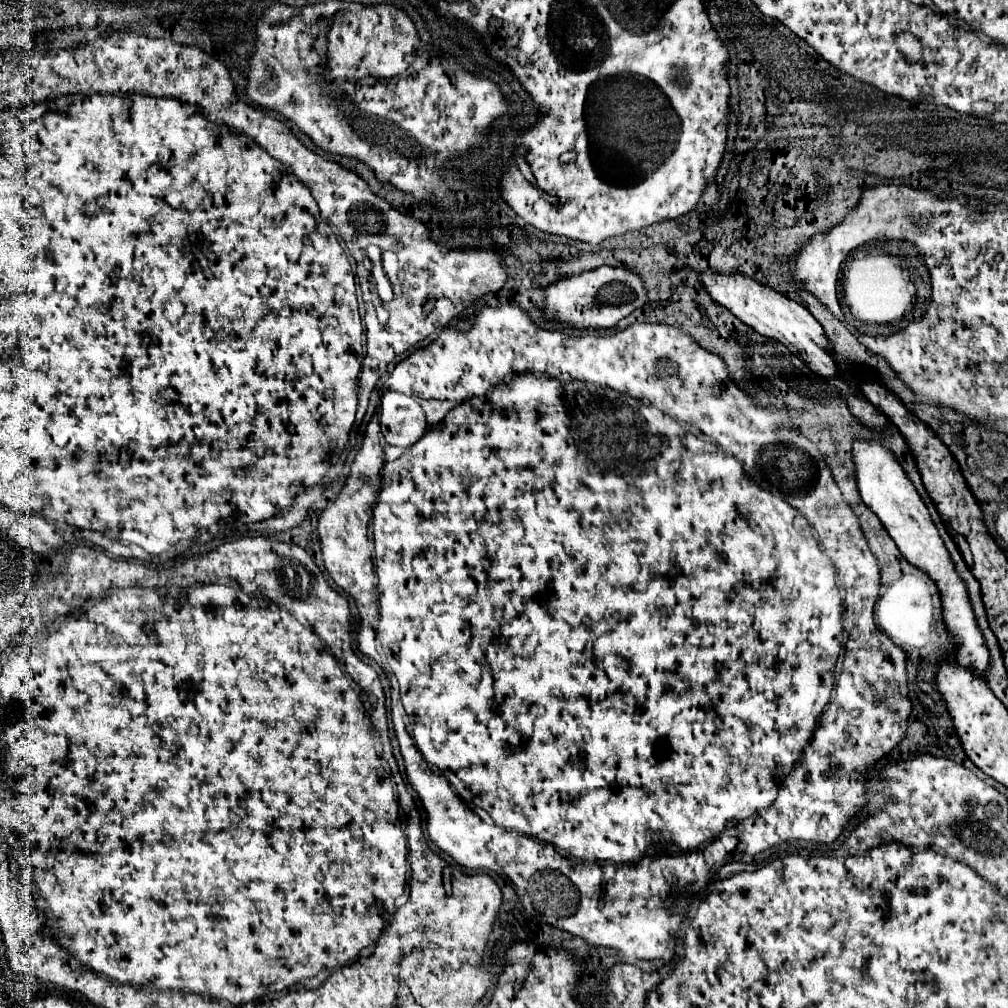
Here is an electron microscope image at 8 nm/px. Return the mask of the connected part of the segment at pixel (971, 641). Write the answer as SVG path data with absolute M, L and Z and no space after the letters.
M856 441L854 463L856 463L856 479L858 479L862 501L878 515L878 519L882 521L888 535L898 545L904 559L914 567L918 567L920 571L924 571L930 579L934 579L942 597L942 609L944 609L942 619L944 619L946 631L952 639L960 639L960 655L956 655L956 659L960 659L960 663L968 663L968 667L976 667L980 675L986 675L990 653L988 653L984 633L978 627L978 621L968 597L968 589L952 563L948 549L936 525L932 523L924 501L916 493L914 485L910 483L900 463L894 459L894 455L890 455L890 451L884 449L878 441Z

